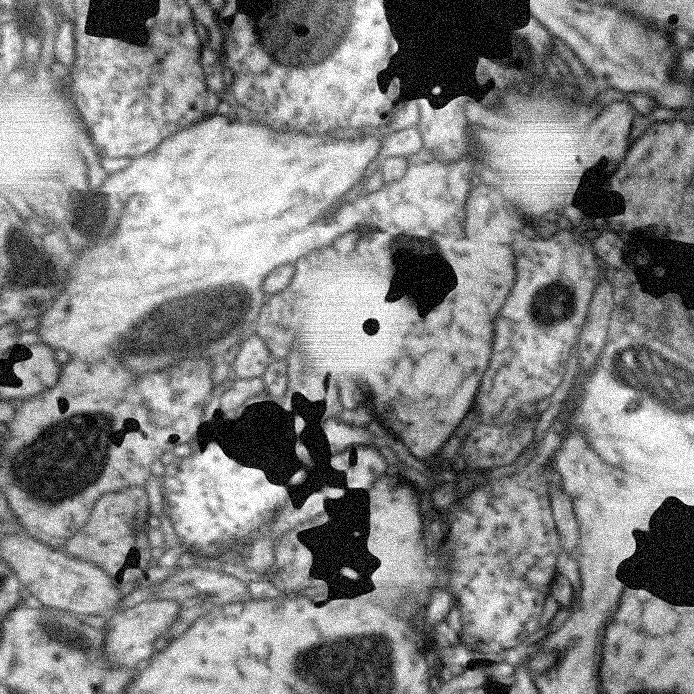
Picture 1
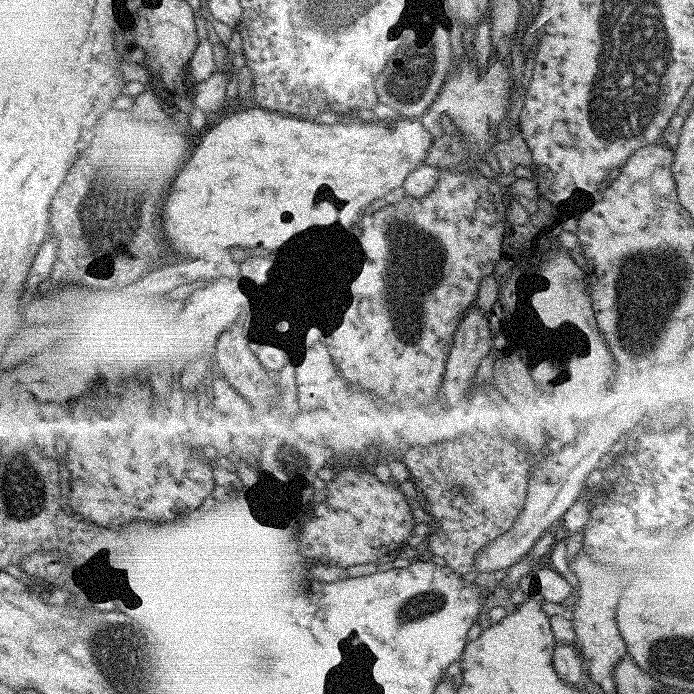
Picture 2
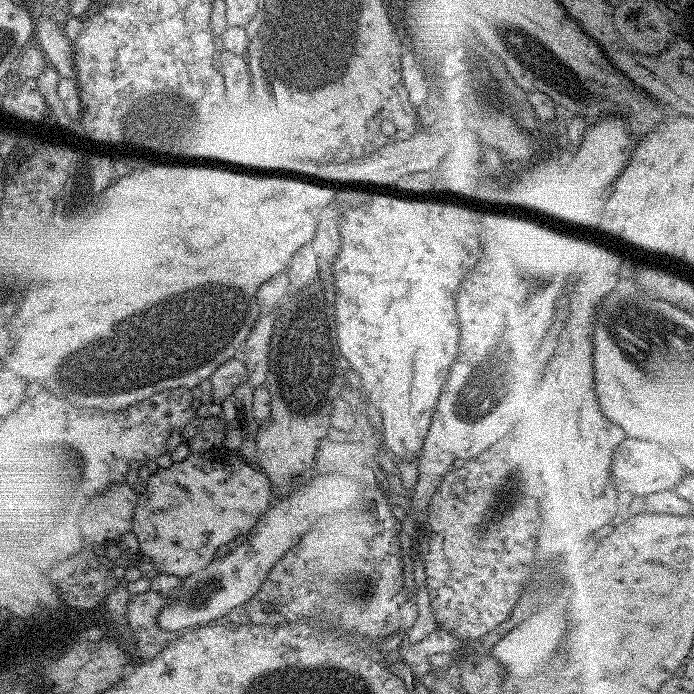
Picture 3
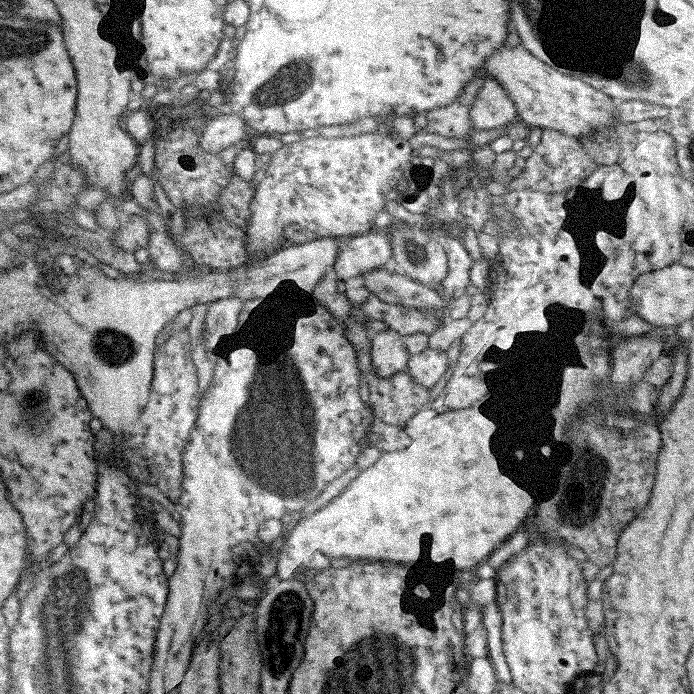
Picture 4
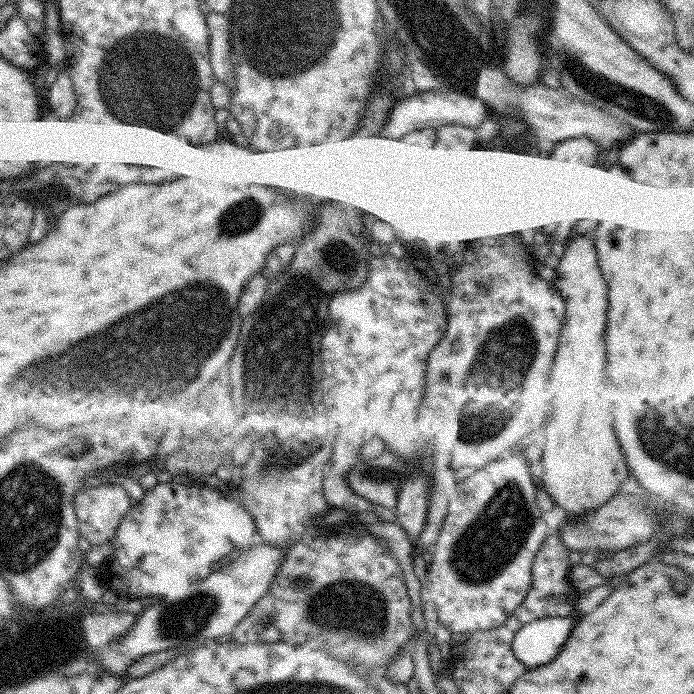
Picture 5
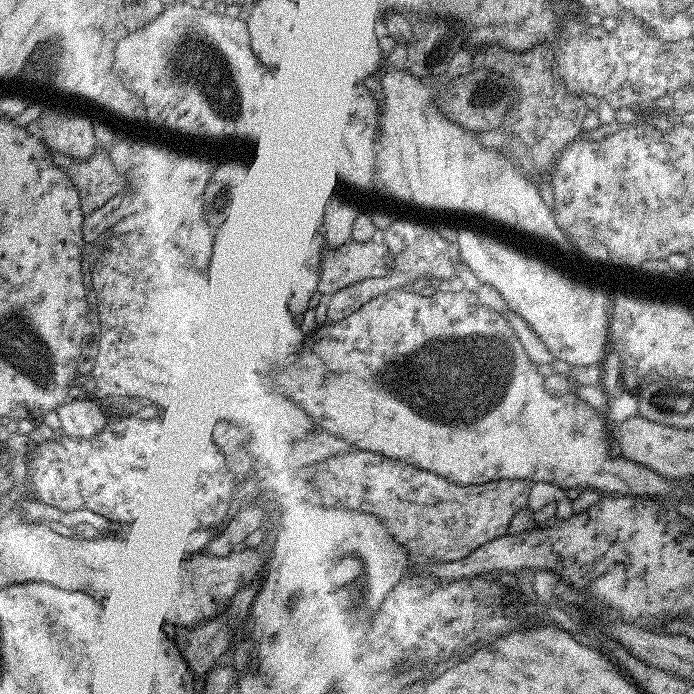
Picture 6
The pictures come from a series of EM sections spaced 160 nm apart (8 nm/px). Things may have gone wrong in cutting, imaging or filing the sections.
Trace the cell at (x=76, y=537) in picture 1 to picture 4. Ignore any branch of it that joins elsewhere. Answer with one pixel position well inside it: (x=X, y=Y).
(x=560, y=162)

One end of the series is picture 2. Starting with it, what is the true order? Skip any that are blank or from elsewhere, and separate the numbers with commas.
2, 4, 6, 1, 3, 5

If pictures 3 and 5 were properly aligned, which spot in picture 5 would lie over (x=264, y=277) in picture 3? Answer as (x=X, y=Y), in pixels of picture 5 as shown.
(x=242, y=289)

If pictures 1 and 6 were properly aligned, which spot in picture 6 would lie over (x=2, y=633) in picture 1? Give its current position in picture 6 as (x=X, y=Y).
(x=36, y=11)

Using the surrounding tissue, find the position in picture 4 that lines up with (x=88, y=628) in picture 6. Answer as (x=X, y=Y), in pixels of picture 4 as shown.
(x=37, y=131)

